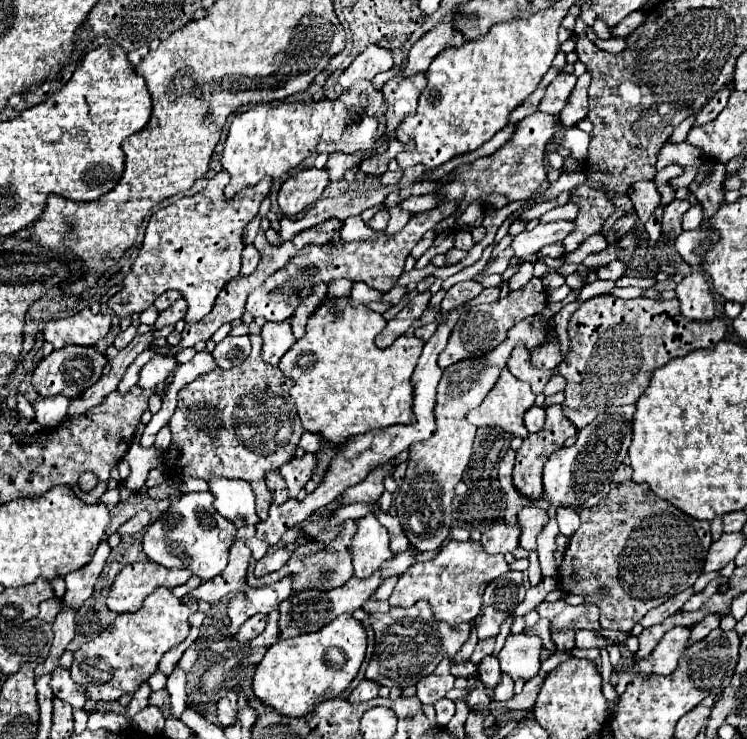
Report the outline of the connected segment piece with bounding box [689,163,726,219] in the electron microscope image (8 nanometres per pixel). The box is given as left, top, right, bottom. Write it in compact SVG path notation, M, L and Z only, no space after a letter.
M717 163L713 167L713 174L710 179L702 182L701 184L693 181L689 185L697 200L702 204L704 218L709 219L715 215L718 207L724 202L724 194L721 191L721 185L725 179L726 164Z

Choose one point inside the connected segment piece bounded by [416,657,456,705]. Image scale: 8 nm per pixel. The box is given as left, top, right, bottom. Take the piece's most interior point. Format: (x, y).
(435, 686)

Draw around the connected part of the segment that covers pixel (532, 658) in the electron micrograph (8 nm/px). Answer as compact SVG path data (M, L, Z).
M508 635L506 645L498 653L498 661L504 673L508 673L512 679L532 679L540 669L540 651L542 641L538 637L530 635Z

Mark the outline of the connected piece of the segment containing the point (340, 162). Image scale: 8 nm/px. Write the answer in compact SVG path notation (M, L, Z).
M336 151L336 153L330 153L328 163L326 163L326 169L328 169L328 173L330 173L330 179L340 179L340 177L344 177L344 171L346 171L346 169L358 167L360 161L364 161L364 159L370 157L370 155L372 155L370 151L356 151L356 153Z

